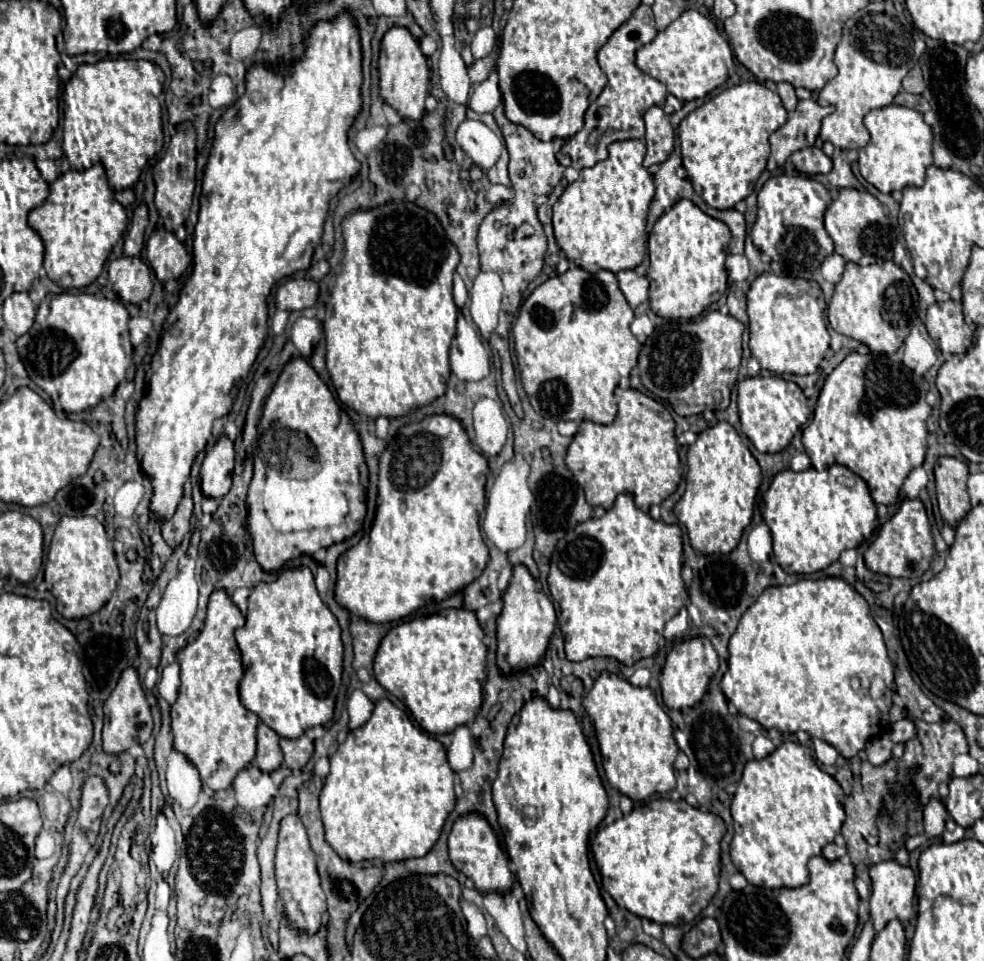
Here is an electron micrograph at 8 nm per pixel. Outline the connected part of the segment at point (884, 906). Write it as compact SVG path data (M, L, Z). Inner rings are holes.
M894 859L872 865L872 897L870 897L870 917L874 929L882 931L888 921L898 919L908 923L914 909L914 887L916 875L910 867L898 865Z

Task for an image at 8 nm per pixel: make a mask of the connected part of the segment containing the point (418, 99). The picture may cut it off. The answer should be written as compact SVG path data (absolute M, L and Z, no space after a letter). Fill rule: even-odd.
M392 27L380 47L380 97L384 103L388 103L392 109L398 111L400 117L404 119L422 119L424 117L424 99L428 95L428 81L430 81L430 71L426 57L420 51L420 45L416 39L410 35L408 29L404 27Z

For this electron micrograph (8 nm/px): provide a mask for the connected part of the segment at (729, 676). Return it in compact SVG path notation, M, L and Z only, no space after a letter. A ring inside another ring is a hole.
M823 577L819 579L802 579L794 585L788 585L788 587L768 587L752 607L748 607L748 611L742 615L740 623L738 623L738 629L736 633L732 635L730 639L730 645L728 645L728 670L724 674L720 687L728 701L732 699L734 707L738 709L738 713L758 721L764 729L778 729L780 733L796 733L796 731L806 731L810 737L818 737L826 743L830 743L832 747L836 747L836 751L850 759L854 757L858 751L862 751L866 747L866 743L876 737L876 735L882 735L884 731L888 731L888 711L892 707L892 685L894 685L894 667L892 667L892 661L888 657L888 651L886 651L886 645L884 645L884 639L882 639L882 631L880 627L876 625L872 613L870 613L870 607L866 603L866 599L856 591L852 589L844 579L840 577ZM852 677L858 677L860 679L860 689L854 691L850 687L850 679ZM874 677L880 677L884 679L886 683L886 697L882 699L872 699L870 693L868 693L868 687L870 687L870 681Z

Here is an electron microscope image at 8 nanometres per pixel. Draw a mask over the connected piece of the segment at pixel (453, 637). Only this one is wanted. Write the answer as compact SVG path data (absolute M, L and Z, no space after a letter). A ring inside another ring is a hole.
M448 609L446 615L430 615L418 617L394 627L380 643L380 649L374 659L374 675L376 681L390 691L394 697L404 701L404 705L414 715L416 723L434 735L452 733L460 725L468 725L480 711L482 691L486 681L486 645L484 631L472 611L466 609Z

